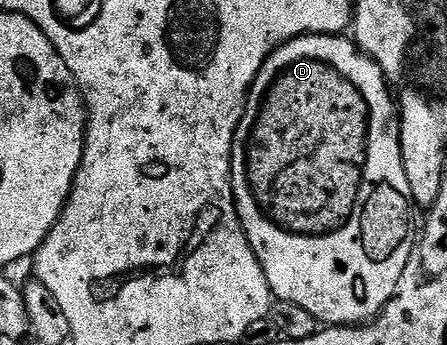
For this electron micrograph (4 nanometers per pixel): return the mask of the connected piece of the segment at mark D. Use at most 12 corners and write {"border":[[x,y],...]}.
{"border":[[347,35],[269,52],[232,135],[276,300],[396,295],[398,104]]}

